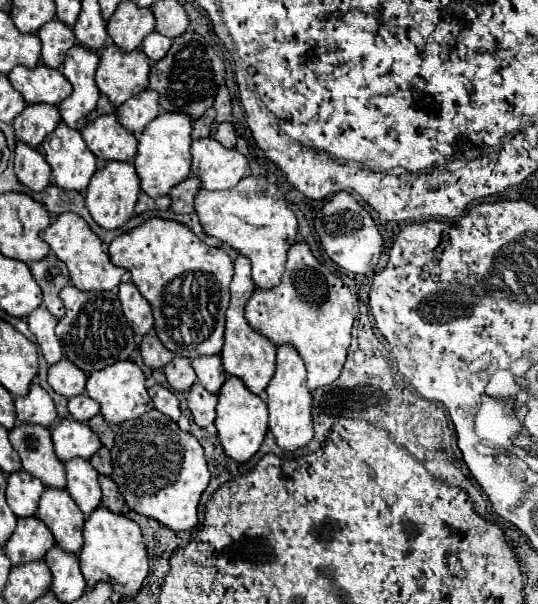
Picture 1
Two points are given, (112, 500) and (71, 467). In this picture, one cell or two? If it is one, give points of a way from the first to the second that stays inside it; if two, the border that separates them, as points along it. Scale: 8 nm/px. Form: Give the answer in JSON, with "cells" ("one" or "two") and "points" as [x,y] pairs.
{"cells":"two","points":[[99,475],[99,483],[102,495],[101,505]]}

